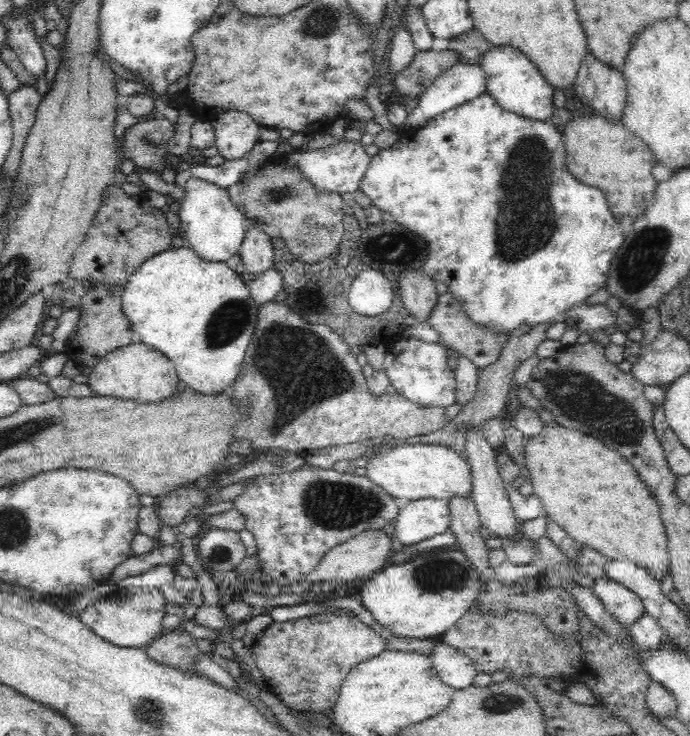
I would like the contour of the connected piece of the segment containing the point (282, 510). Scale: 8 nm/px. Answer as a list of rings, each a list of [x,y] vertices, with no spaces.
[[[318,468],[262,475],[253,484],[249,484],[246,491],[233,502],[235,509],[246,519],[246,529],[254,534],[262,571],[280,586],[295,586],[302,576],[315,570],[328,550],[346,540],[368,530],[384,532],[386,524],[394,522],[400,510],[396,499],[368,477]]]

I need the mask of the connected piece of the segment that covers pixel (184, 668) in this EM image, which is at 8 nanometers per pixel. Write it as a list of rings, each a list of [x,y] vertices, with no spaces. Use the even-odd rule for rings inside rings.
[[[178,627],[174,630],[165,631],[165,633],[160,635],[156,640],[144,645],[143,649],[146,651],[146,655],[156,661],[157,664],[180,670],[185,674],[198,675],[198,671],[194,669],[194,664],[196,664],[195,662],[202,652],[199,651],[198,645],[196,645],[196,638],[184,628]]]

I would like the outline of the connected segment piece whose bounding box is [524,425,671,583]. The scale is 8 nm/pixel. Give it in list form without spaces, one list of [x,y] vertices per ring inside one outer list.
[[[562,425],[544,426],[538,436],[526,439],[524,445],[524,473],[533,485],[534,494],[541,500],[544,514],[580,547],[594,549],[608,561],[632,561],[642,566],[658,583],[671,577],[668,534],[661,522],[659,504],[625,456],[581,430]]]

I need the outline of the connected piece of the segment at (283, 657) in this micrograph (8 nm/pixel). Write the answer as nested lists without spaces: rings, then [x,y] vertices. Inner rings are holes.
[[[318,614],[295,621],[274,622],[250,651],[256,668],[269,683],[270,691],[279,696],[287,706],[304,713],[324,712],[336,704],[340,687],[352,668],[384,652],[387,649],[386,641],[367,624],[362,623],[357,616]]]

